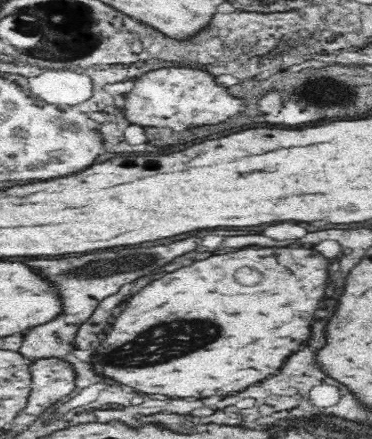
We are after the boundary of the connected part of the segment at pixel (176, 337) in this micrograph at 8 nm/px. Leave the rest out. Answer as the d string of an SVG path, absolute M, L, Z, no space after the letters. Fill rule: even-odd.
M244 247L244 249L232 251L232 253L212 255L208 259L196 261L188 267L182 267L174 273L164 275L162 279L152 281L136 297L130 297L129 299L132 301L128 303L128 307L124 311L121 310L121 313L112 321L112 331L109 330L106 337L96 345L96 352L91 357L91 361L98 365L97 370L102 377L112 378L112 380L116 380L116 383L131 388L136 387L138 391L162 393L168 397L210 397L210 395L226 397L230 393L246 389L246 385L266 379L266 375L274 375L284 365L288 355L296 353L304 345L304 341L310 339L310 325L314 321L314 313L316 313L320 301L324 299L324 291L328 287L328 267L330 267L330 261L322 253L318 253L314 249L306 249L306 247Z

